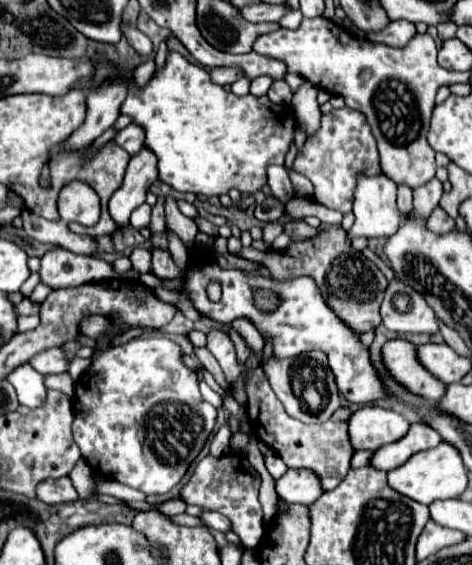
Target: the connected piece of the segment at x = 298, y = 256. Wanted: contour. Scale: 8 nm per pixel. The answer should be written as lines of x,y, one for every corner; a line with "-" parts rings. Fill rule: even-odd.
328,226
320,234
290,244
286,250
268,250
260,252
254,248
242,248
236,256
250,260
254,264
264,264
272,278
276,280
288,280
298,276
310,276
316,280
320,292
324,294
326,304
356,332
364,334
368,330
374,330
380,320
380,304
384,298
384,290
388,286
388,280
378,270
378,266
368,260
362,252
352,248
352,242
348,238
348,232
342,226

